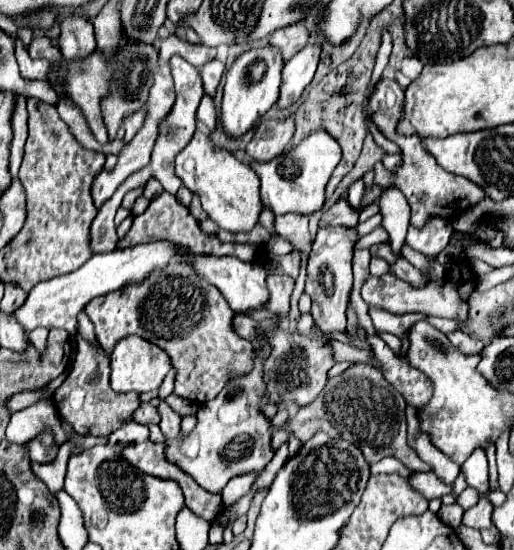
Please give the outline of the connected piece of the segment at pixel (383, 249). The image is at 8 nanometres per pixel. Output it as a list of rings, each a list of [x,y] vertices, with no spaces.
[[[388,243],[372,245],[372,247],[370,247],[370,253],[372,253],[372,257],[382,257],[382,259],[386,259],[388,263],[394,263],[394,261],[396,261],[396,255],[392,253],[392,249],[390,249]]]

